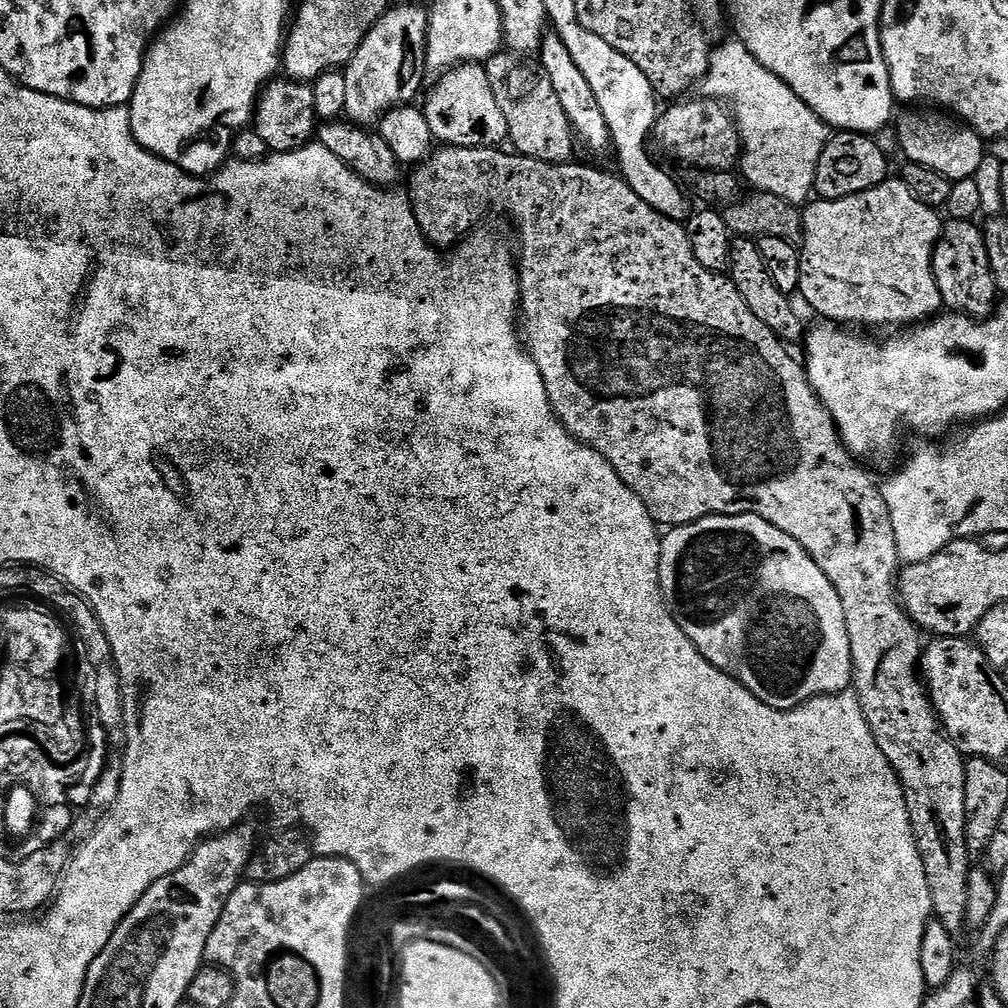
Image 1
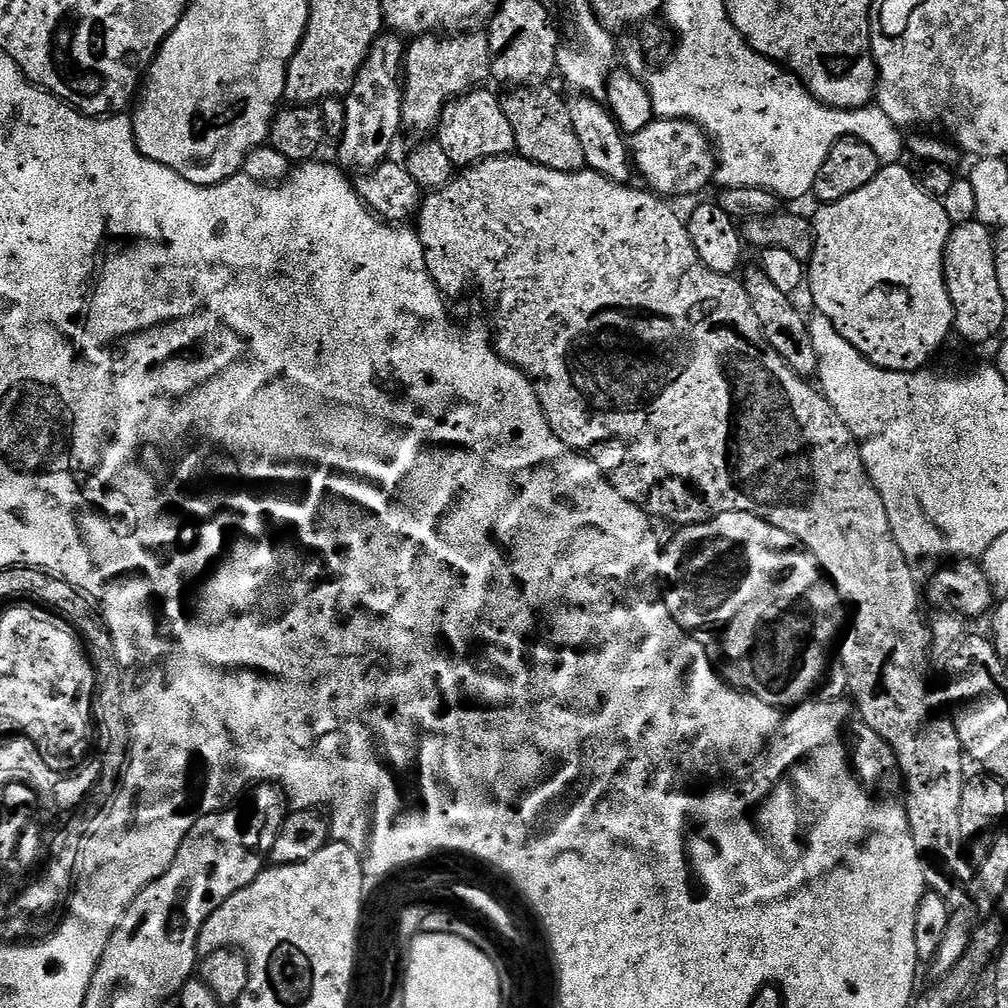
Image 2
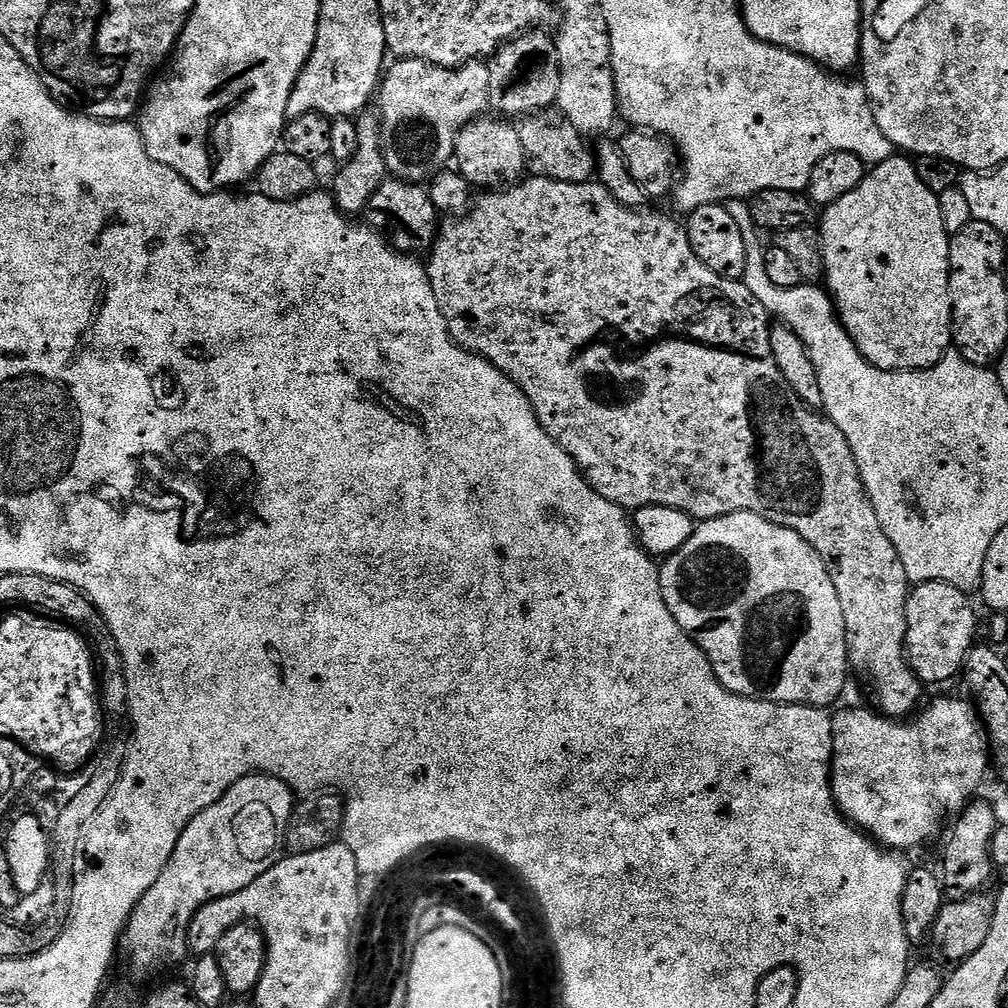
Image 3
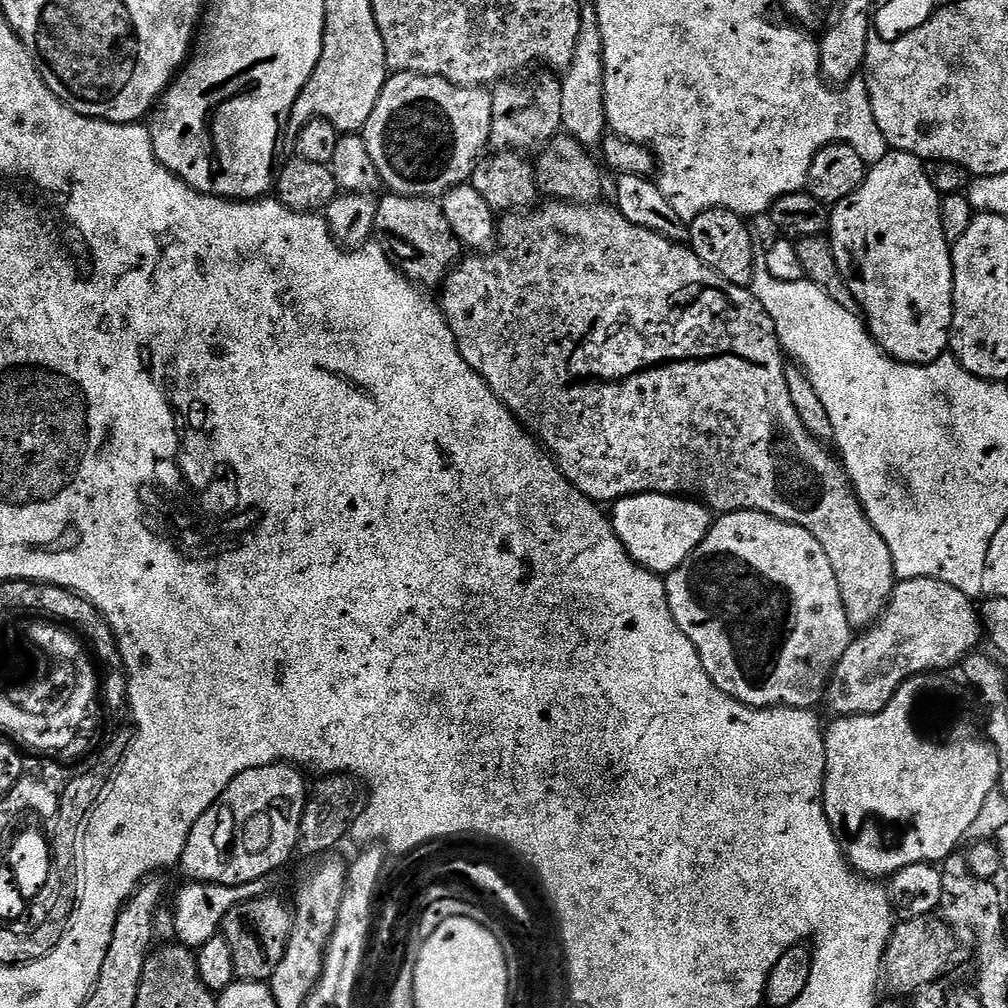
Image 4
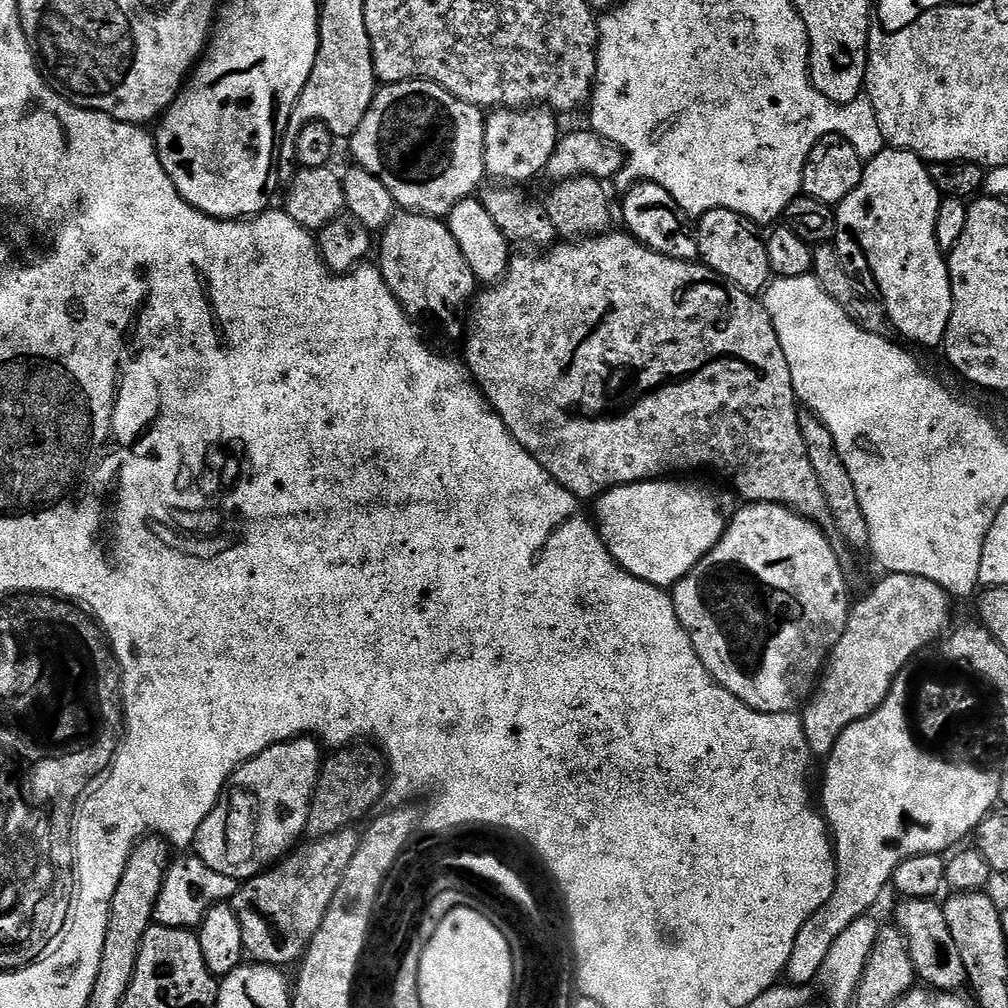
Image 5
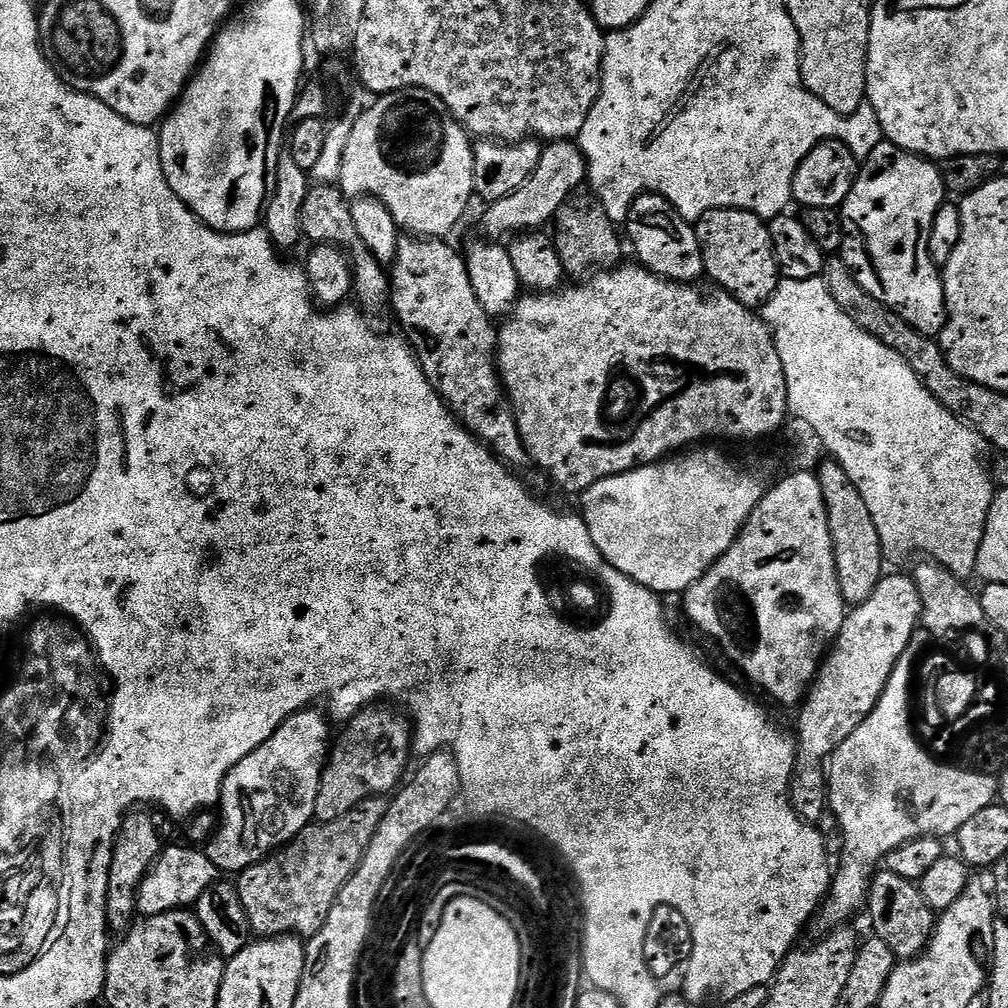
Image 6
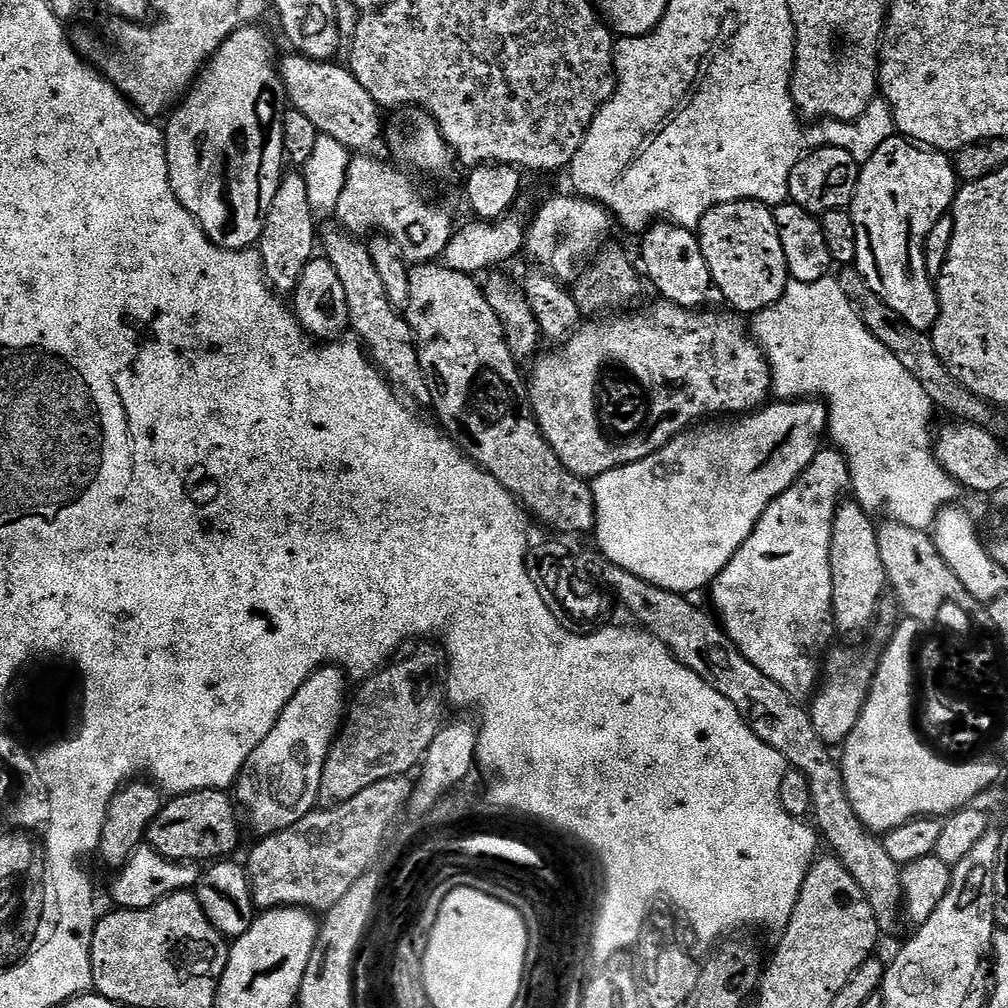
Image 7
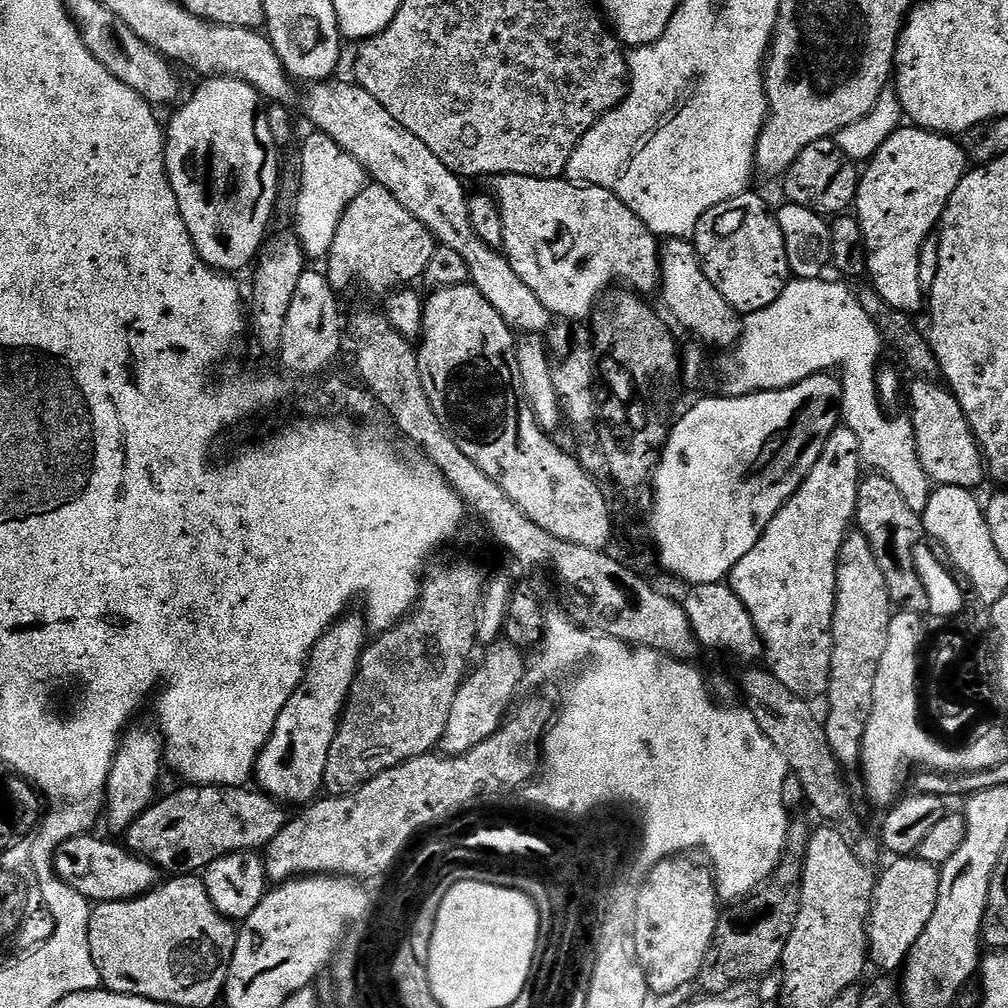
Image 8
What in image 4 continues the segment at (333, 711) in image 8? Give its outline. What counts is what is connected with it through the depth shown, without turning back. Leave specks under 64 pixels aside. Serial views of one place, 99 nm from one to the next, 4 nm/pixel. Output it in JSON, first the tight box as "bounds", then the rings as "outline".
{"bounds":[179,764,306,886],"outline":[[[267,764],[266,766],[258,766],[254,770],[246,770],[242,774],[238,774],[238,778],[234,778],[230,782],[230,786],[223,794],[214,802],[214,806],[210,806],[210,810],[206,810],[206,814],[202,814],[202,818],[198,818],[198,822],[190,830],[190,838],[186,842],[183,854],[180,855],[179,871],[182,870],[188,875],[189,881],[197,884],[221,884],[222,886],[238,886],[239,884],[253,884],[256,880],[264,880],[268,878],[271,872],[276,872],[288,859],[292,856],[292,851],[297,851],[300,842],[300,823],[302,822],[302,814],[304,813],[304,805],[306,803],[306,784],[304,788],[305,773],[297,768],[294,764]]]}

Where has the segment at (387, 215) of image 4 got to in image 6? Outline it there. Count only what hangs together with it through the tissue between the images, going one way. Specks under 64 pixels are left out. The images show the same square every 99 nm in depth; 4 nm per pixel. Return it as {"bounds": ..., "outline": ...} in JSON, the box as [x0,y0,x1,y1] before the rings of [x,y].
{"bounds":[390,238,529,470],"outline":[[[404,238],[401,239],[397,246],[396,260],[390,265],[390,279],[391,279],[391,311],[396,311],[396,316],[409,328],[412,332],[421,332],[422,335],[428,339],[428,344],[416,344],[414,351],[417,360],[419,360],[422,370],[428,375],[432,385],[436,388],[436,393],[441,396],[444,403],[448,405],[453,416],[468,429],[477,439],[487,444],[492,450],[493,456],[497,460],[504,461],[505,464],[511,466],[513,469],[520,470],[523,464],[529,463],[528,451],[524,448],[524,443],[520,437],[520,431],[516,425],[516,415],[512,413],[512,405],[506,399],[504,385],[500,382],[500,369],[496,367],[496,337],[498,335],[497,325],[494,323],[493,317],[488,315],[486,310],[482,310],[482,306],[478,302],[478,294],[474,294],[474,286],[470,286],[470,274],[468,273],[468,265],[465,257],[460,256],[454,249],[440,238]]]}

